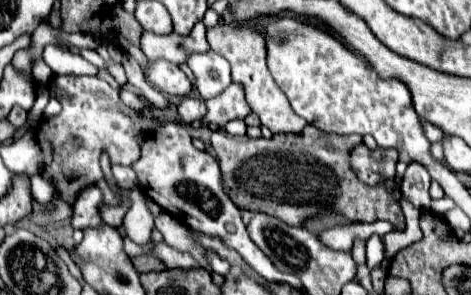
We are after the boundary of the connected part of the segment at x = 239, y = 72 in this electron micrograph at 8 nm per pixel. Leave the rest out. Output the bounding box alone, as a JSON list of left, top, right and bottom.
[207,24,307,134]

